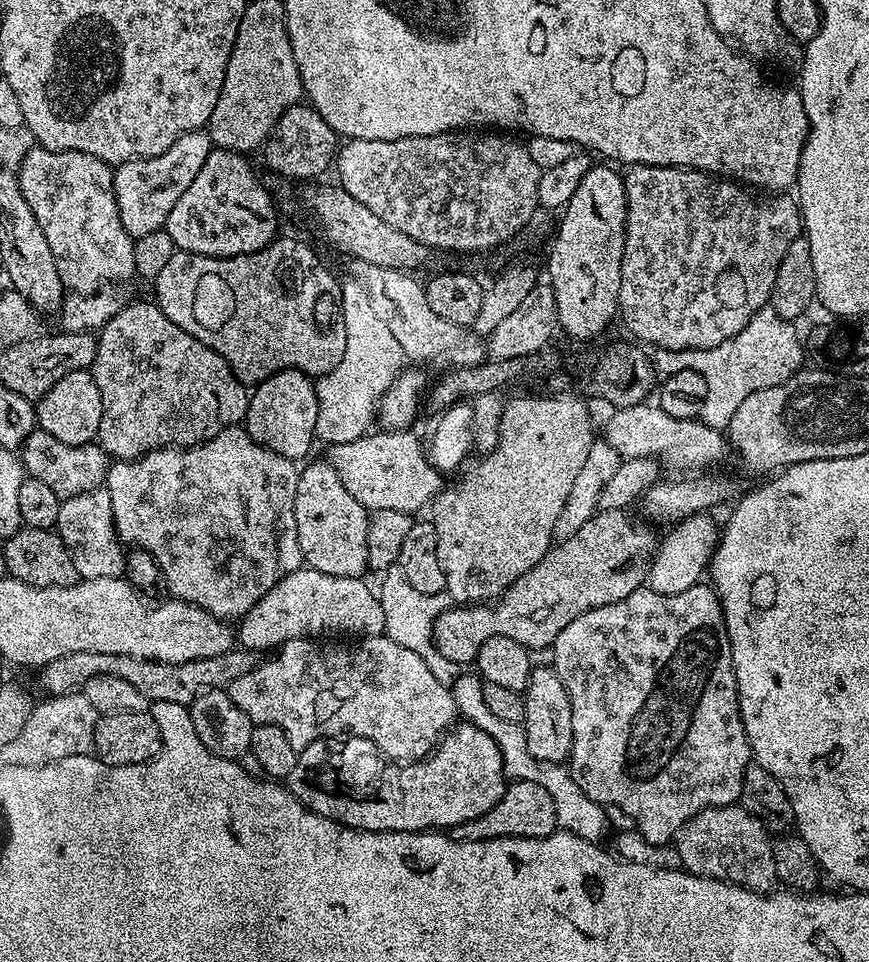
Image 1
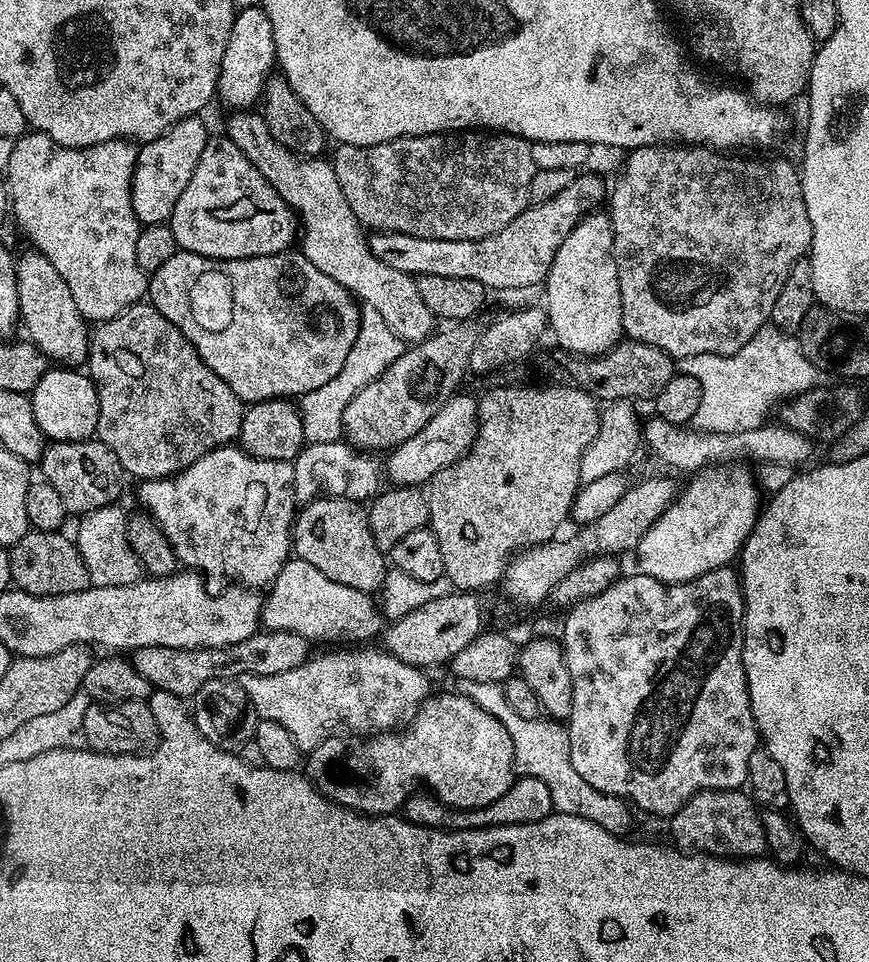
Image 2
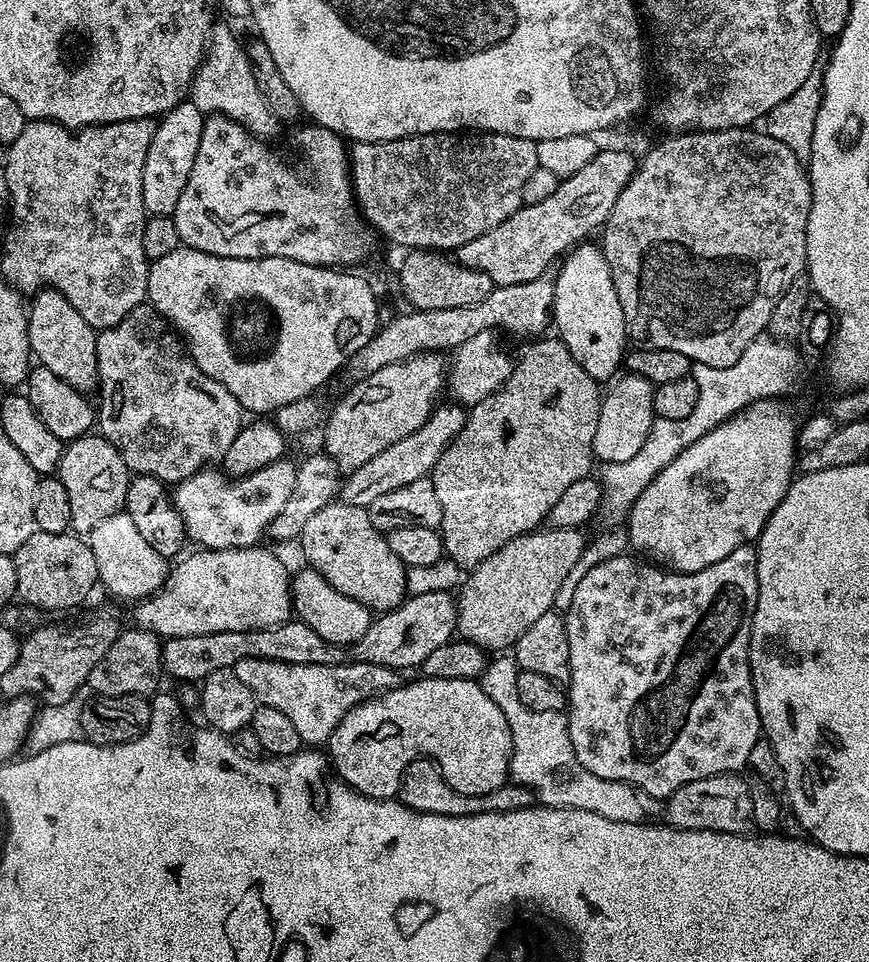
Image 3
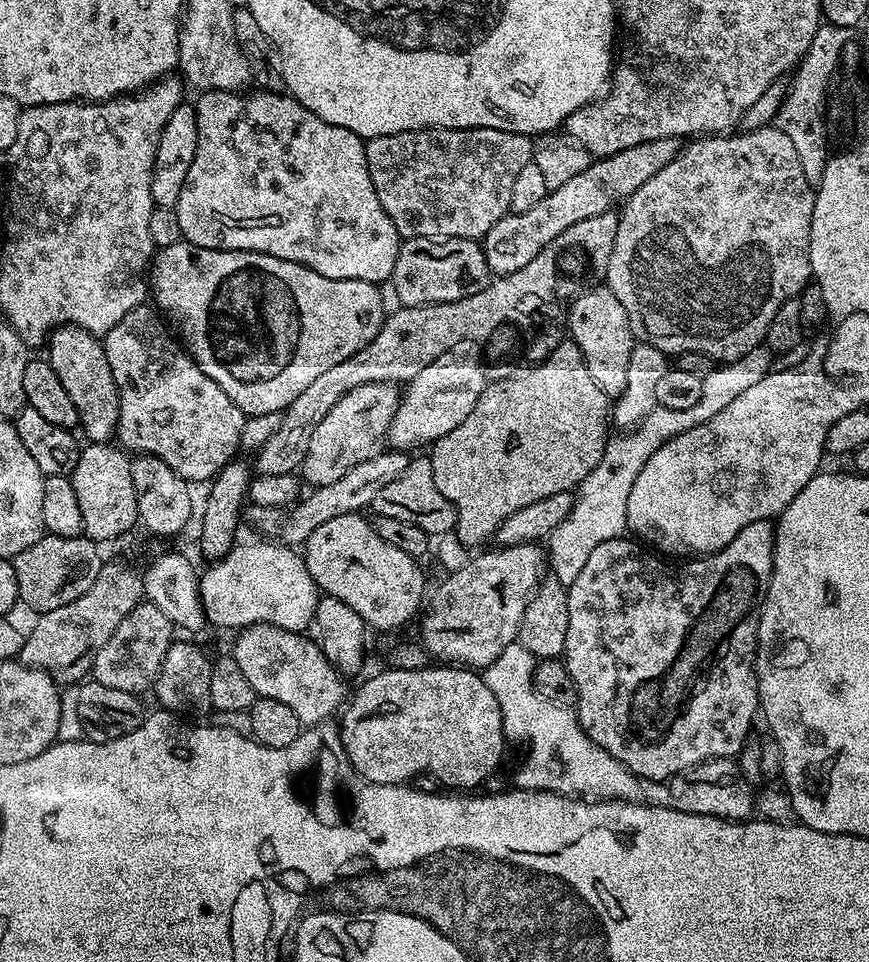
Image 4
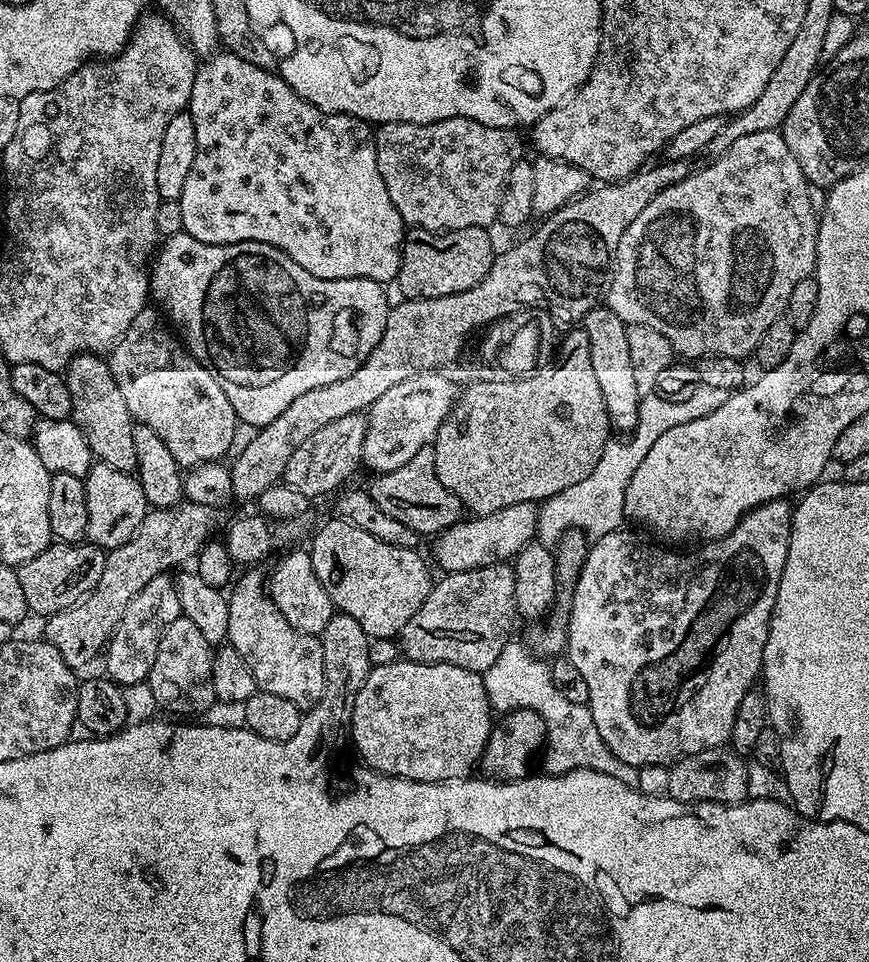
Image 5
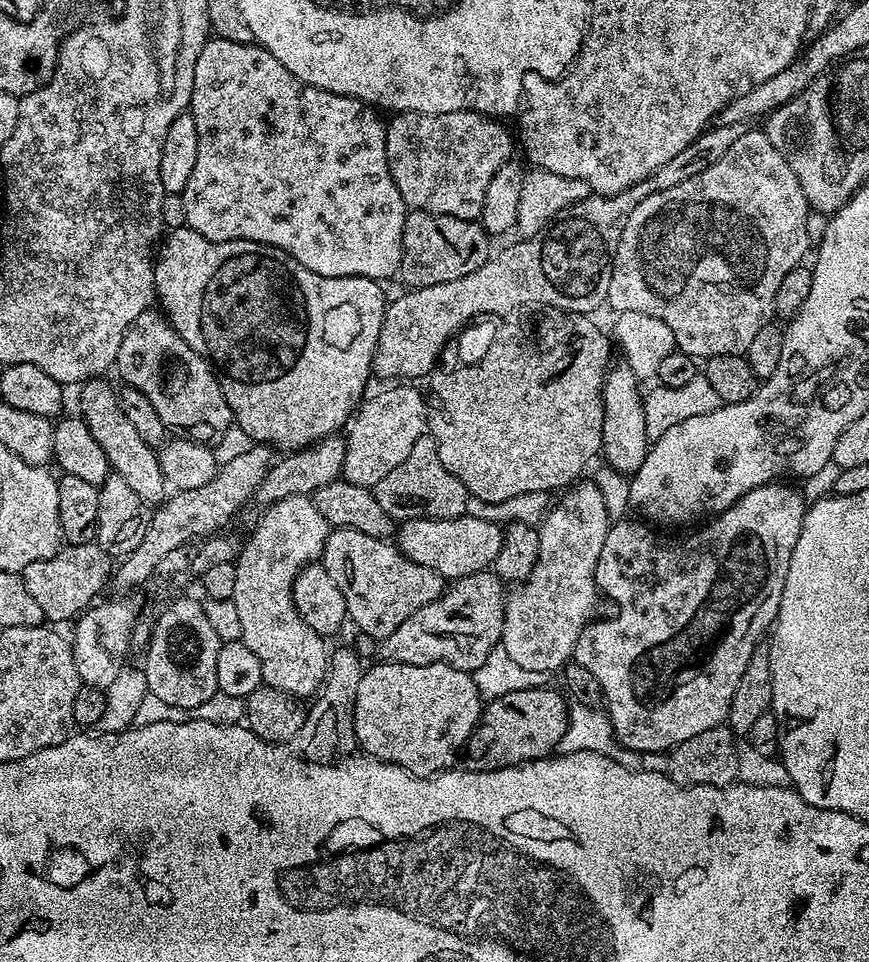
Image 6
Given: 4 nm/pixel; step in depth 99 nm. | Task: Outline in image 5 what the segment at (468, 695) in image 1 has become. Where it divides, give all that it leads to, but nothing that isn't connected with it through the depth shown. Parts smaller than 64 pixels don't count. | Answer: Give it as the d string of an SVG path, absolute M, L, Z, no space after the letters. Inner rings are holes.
M507 643L494 664L482 675L493 713L503 714L521 708L534 710L543 718L548 734L542 749L542 764L544 760L543 771L547 775L589 768L610 774L631 788L641 787L641 769L630 766L630 762L622 762L608 749L606 742L602 742L602 734L598 734L598 726L594 726L588 705L570 702L563 696L562 690L554 686L551 663L533 652L527 643Z

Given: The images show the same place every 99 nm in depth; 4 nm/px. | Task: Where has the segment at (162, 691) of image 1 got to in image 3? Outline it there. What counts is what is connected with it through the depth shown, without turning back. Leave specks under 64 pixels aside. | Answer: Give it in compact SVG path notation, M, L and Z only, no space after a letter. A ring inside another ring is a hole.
M290 619L284 624L279 624L273 628L256 628L252 632L242 630L226 630L218 634L194 634L193 636L169 636L161 643L160 662L165 673L168 672L176 680L196 680L202 682L214 670L235 669L238 662L246 658L262 658L263 660L277 660L287 664L305 664L306 666L326 666L327 664L350 664L350 650L348 646L326 642L322 634L310 630L301 620Z

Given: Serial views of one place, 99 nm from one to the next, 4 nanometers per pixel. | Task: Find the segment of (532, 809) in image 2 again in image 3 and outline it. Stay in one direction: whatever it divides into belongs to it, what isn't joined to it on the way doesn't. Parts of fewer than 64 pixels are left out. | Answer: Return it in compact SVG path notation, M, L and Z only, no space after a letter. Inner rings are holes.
M423 758L410 762L402 774L402 782L398 793L400 803L405 804L410 810L415 812L425 812L426 814L442 814L443 816L469 816L470 814L490 814L491 812L509 812L510 810L522 810L531 808L534 804L534 797L528 788L523 788L521 784L509 782L503 784L498 790L490 790L490 794L458 794L446 778L438 770L438 766L433 760Z

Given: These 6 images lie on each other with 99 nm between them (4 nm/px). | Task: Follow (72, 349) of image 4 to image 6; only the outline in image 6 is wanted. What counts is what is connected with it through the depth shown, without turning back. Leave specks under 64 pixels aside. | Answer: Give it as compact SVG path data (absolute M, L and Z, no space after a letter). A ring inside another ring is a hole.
M97 378L85 380L79 385L80 409L79 415L86 422L90 434L94 434L94 439L98 441L98 446L102 446L103 453L108 459L109 469L115 475L121 476L126 483L142 498L149 506L156 506L165 499L166 485L164 475L160 469L160 458L157 449L153 445L146 443L138 430L134 430L134 425L126 414L122 414L122 406L117 389L111 388L107 384L107 379Z

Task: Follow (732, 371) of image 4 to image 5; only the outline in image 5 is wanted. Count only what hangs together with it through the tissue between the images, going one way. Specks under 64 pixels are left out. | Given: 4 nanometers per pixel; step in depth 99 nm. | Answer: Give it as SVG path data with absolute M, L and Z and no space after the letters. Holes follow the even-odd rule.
M700 384L691 398L682 402L666 402L666 398L655 394L641 395L638 406L638 422L634 430L623 438L609 438L602 450L602 458L598 458L598 466L582 478L582 482L574 482L574 486L566 486L562 494L554 494L539 505L536 540L539 543L555 546L560 543L566 532L579 530L585 537L595 538L617 531L620 523L625 523L624 503L626 502L626 486L630 478L634 478L634 470L642 463L642 458L666 434L666 430L674 430L674 426L682 426L686 422L694 422L694 418L706 418L706 414L714 414L718 406L728 401L729 393L722 389Z

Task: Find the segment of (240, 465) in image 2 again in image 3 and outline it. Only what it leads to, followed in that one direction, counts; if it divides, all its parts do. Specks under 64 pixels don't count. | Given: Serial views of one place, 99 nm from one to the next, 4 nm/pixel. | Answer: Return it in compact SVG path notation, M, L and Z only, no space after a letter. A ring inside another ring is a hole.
M285 458L268 464L262 470L254 470L254 474L239 478L229 478L220 470L196 472L190 478L180 481L172 492L172 500L176 503L178 514L184 523L187 539L196 546L256 546L265 539L268 523L286 506L290 498L290 490L294 490L294 478L297 465Z

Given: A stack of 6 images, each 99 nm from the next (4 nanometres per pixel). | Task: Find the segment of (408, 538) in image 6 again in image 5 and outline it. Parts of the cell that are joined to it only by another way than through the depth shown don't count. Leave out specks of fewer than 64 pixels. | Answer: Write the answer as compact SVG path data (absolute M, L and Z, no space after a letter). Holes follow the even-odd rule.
M518 502L518 506L506 506L506 510L494 514L459 520L431 541L431 559L434 564L436 559L440 572L444 574L511 562L526 545L536 540L539 513L536 504Z

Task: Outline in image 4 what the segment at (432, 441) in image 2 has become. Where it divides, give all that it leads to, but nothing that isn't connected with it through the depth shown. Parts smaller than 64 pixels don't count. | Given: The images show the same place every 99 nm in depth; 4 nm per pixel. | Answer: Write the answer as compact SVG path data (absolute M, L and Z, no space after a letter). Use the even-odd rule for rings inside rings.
M384 450L374 458L360 462L348 474L338 478L327 486L322 486L309 491L309 495L285 517L282 529L282 540L289 547L299 547L307 543L307 540L325 522L333 518L341 517L342 514L363 511L367 509L382 486L394 482L399 474L408 466L409 455L402 450Z

